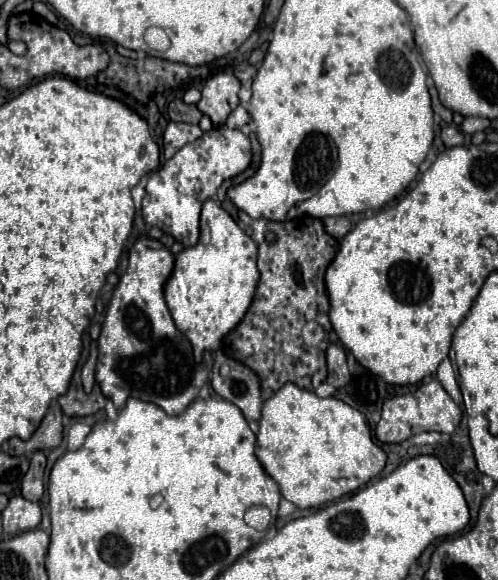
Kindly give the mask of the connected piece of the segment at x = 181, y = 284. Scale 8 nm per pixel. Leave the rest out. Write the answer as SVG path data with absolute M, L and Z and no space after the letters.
M206 200L202 205L200 215L200 237L198 243L192 248L184 248L174 262L174 270L170 278L164 284L164 296L166 304L170 308L170 314L176 322L176 328L190 340L192 355L196 364L202 363L204 350L218 350L220 340L242 320L246 314L252 296L258 284L258 270L256 270L256 244L240 230L240 226L230 218L228 212L224 212L214 200Z

